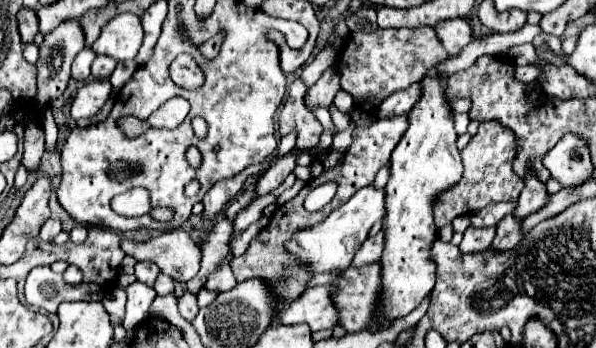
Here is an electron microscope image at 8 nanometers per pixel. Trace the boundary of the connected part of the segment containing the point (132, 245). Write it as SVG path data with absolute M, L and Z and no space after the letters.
M171 229L171 231L165 231L149 241L129 241L129 239L121 239L121 249L125 255L131 255L133 259L137 261L151 261L155 265L159 265L159 269L173 277L175 281L189 281L198 272L198 246L190 238L190 236L183 231L183 229Z

